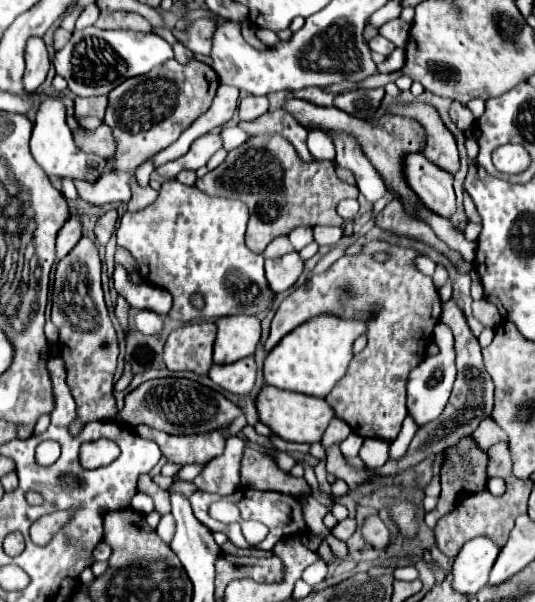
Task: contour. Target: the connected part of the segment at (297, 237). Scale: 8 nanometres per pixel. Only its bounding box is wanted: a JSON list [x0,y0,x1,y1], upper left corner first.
[288,228,314,252]

